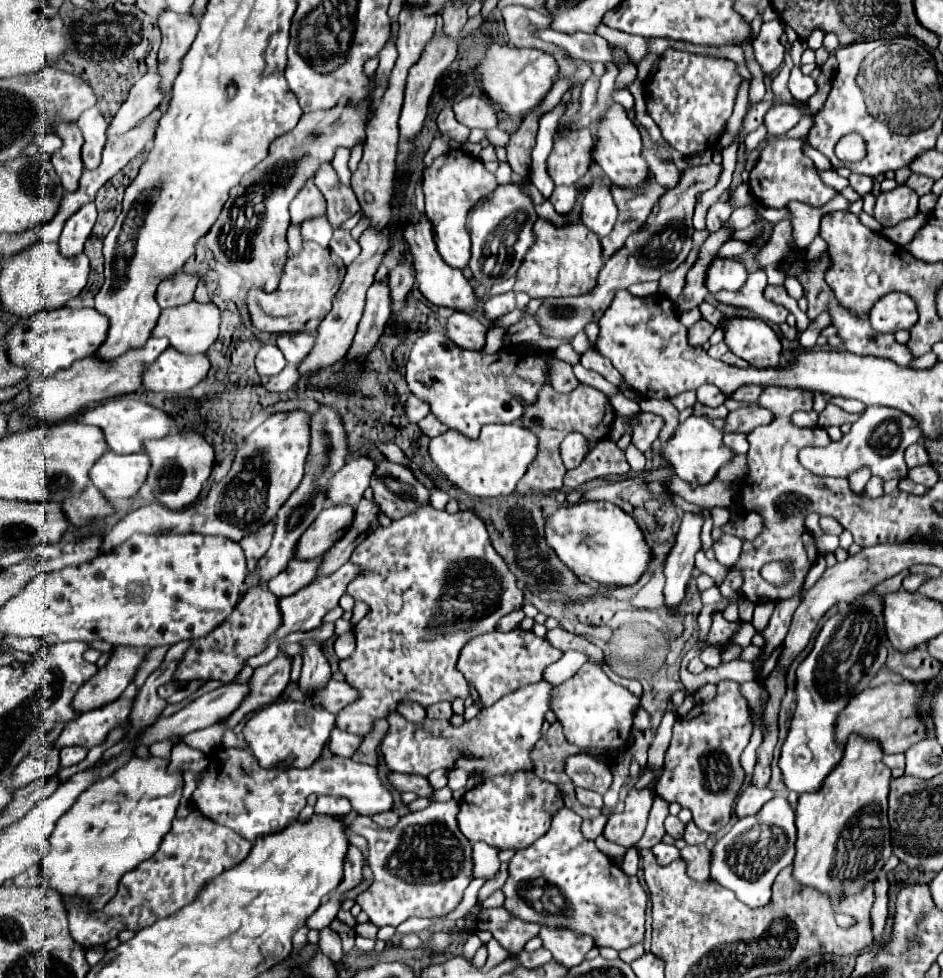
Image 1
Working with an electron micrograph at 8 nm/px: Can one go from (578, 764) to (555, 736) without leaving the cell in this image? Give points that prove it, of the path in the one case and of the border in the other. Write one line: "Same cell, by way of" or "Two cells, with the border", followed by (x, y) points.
Two cells, with the border (575, 787), (574, 783), (570, 780), (570, 777), (563, 771), (564, 760), (568, 756), (574, 754), (590, 753)

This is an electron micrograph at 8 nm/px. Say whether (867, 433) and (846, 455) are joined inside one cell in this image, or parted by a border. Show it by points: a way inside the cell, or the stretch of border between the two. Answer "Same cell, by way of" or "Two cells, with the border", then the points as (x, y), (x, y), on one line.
Same cell, by way of (854, 443)

